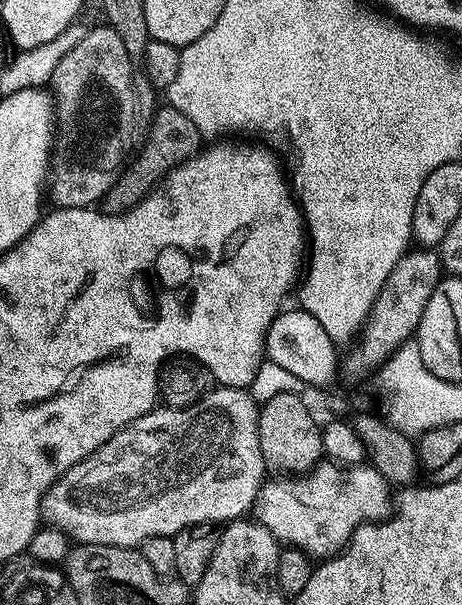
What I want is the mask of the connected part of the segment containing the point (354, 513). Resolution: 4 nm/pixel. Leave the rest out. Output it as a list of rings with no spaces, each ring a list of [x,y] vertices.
[[[326,460],[315,466],[308,477],[263,481],[258,489],[257,510],[257,521],[263,522],[279,543],[325,560],[337,554],[362,523],[377,522],[391,513],[392,486],[369,464],[341,467]]]

